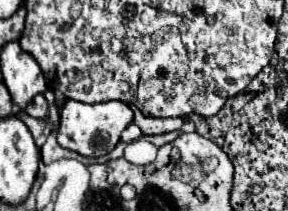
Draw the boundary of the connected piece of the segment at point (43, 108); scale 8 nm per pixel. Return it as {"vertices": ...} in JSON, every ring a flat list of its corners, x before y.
{"vertices":[[37,95,37,97,33,97,33,101,25,107,25,111,27,111,31,117,43,119,43,117,47,117,47,113,49,113,49,103,47,103,47,99,45,99,43,95]]}

